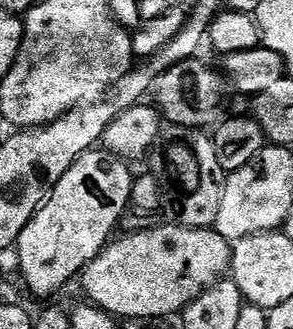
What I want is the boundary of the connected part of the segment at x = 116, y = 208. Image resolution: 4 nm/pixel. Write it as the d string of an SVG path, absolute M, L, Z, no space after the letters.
M84 157L61 177L51 200L35 214L34 221L19 234L19 271L35 295L47 299L55 295L71 278L87 270L102 255L111 234L131 201L132 168L114 158Z

